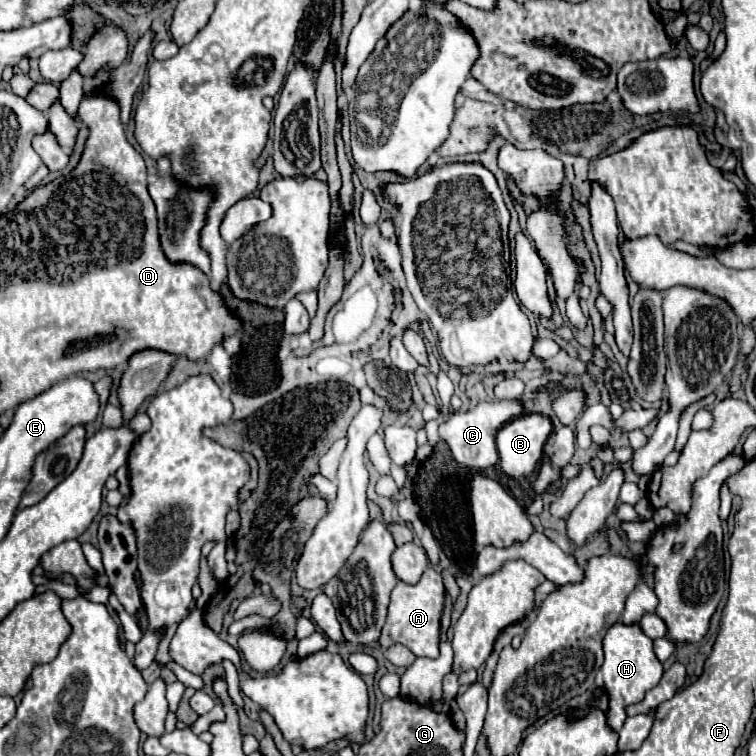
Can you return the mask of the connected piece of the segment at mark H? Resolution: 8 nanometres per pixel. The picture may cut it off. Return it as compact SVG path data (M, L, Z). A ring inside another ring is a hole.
M615 623L603 639L603 651L605 651L605 663L601 667L601 673L609 695L609 707L605 717L607 725L613 731L619 731L627 717L625 709L633 703L643 701L645 693L659 683L659 679L663 677L663 665L653 653L653 641L639 629L639 625L627 627L623 623Z

